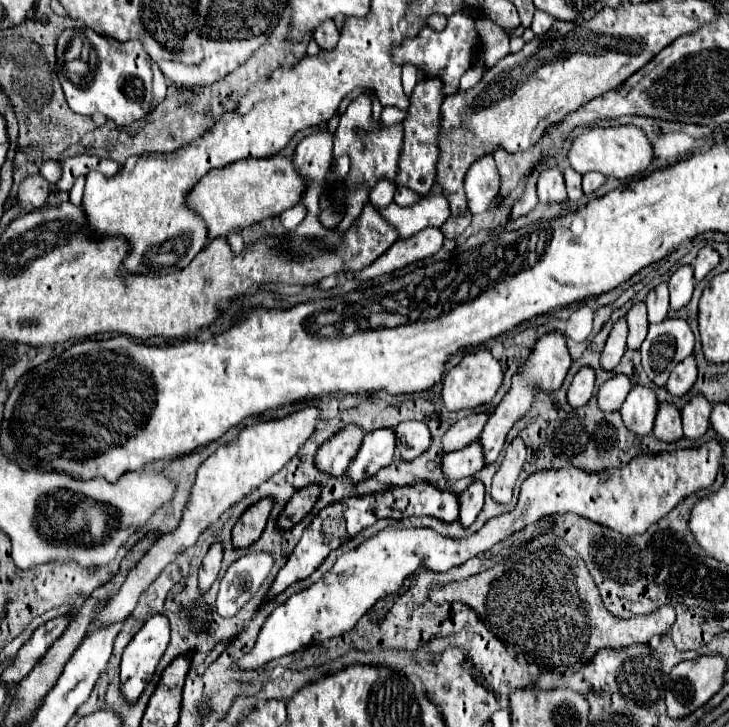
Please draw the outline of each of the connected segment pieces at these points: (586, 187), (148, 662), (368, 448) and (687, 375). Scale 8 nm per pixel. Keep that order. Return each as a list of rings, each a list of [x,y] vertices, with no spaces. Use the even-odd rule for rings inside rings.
[[[589,173],[589,175],[585,175],[585,177],[583,177],[583,191],[585,191],[585,195],[595,193],[603,183],[605,183],[605,177],[599,175],[599,173]]]
[[[155,615],[125,647],[121,659],[121,691],[127,701],[135,701],[155,677],[155,669],[167,651],[169,639],[169,619],[165,615]]]
[[[393,429],[367,433],[359,455],[355,457],[355,463],[351,463],[351,471],[347,471],[347,477],[351,481],[361,481],[363,477],[375,475],[381,467],[387,467],[395,455],[395,441],[397,437]]]
[[[691,355],[671,371],[667,389],[671,391],[671,395],[685,395],[695,381],[697,381],[697,363],[695,363],[695,355]]]

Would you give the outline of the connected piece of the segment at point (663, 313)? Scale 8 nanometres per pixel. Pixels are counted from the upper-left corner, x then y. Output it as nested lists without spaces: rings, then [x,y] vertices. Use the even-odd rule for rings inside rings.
[[[667,283],[657,285],[645,299],[647,305],[647,313],[649,313],[649,323],[659,323],[667,317],[669,311],[669,291],[667,291]]]

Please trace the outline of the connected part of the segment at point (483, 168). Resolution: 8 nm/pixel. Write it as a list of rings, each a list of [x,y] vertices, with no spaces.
[[[493,155],[477,159],[465,175],[465,195],[469,199],[469,209],[473,217],[479,217],[487,211],[487,203],[495,197],[499,189],[499,171],[495,167]]]

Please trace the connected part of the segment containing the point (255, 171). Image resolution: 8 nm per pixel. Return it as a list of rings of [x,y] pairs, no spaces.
[[[267,157],[267,159],[245,159],[231,163],[231,167],[209,171],[187,195],[187,205],[207,225],[207,243],[217,237],[227,239],[231,231],[243,231],[245,227],[263,221],[267,217],[281,215],[285,209],[299,203],[303,193],[303,181],[289,157]]]

